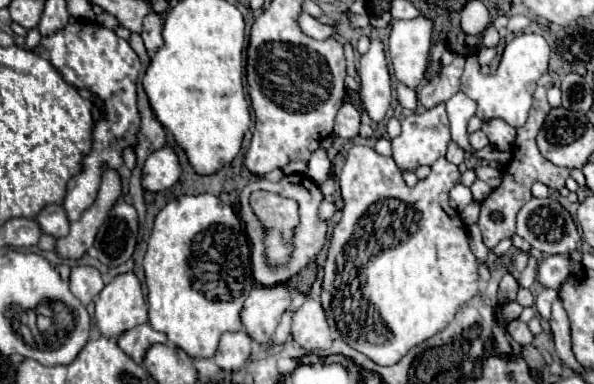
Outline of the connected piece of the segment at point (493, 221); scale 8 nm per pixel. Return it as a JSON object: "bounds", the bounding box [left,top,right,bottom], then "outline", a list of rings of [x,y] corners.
{"bounds":[478,74,570,248],"outline":[[[544,74],[540,78],[540,82],[538,82],[536,92],[534,92],[534,104],[530,108],[530,116],[528,116],[526,124],[518,128],[518,136],[516,136],[514,150],[512,150],[514,156],[512,156],[512,162],[508,162],[504,166],[502,184],[496,190],[492,190],[490,196],[482,202],[478,226],[480,226],[480,232],[482,232],[482,240],[484,240],[484,244],[488,248],[494,248],[500,240],[514,236],[514,232],[516,232],[516,214],[530,200],[530,186],[534,182],[546,182],[548,188],[560,190],[564,186],[566,178],[570,176],[570,170],[568,168],[560,168],[560,166],[554,166],[552,162],[548,162],[538,152],[538,146],[536,146],[536,134],[538,134],[538,130],[544,124],[546,112],[550,112],[550,104],[546,100],[546,92],[548,92],[550,86],[552,86],[552,76],[550,74]]]}

